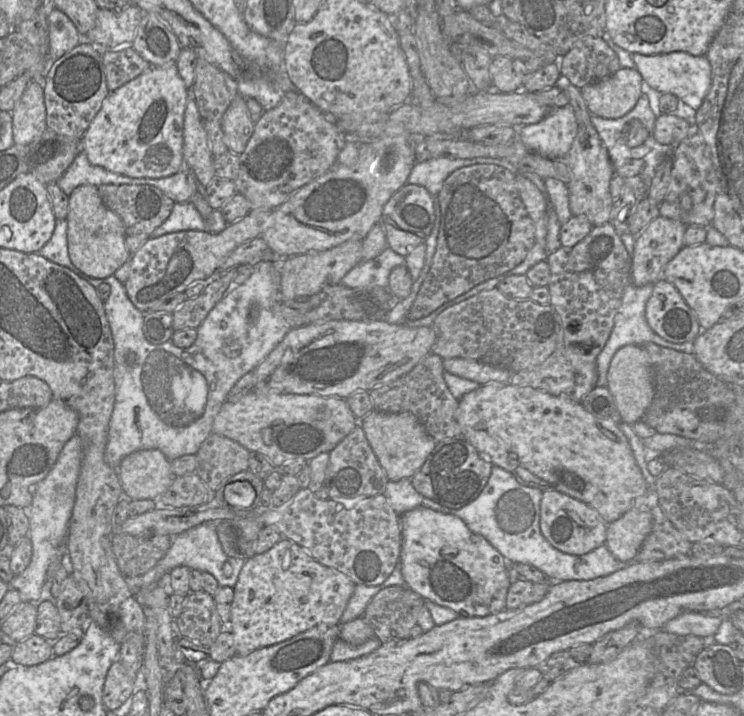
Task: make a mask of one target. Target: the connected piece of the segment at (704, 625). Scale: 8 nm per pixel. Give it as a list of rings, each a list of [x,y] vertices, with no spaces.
[[[684,612],[668,621],[662,629],[678,635],[692,634],[705,639],[712,639],[722,622],[719,614]]]

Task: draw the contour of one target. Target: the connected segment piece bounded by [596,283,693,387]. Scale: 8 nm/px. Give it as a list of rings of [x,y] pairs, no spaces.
[[[629,283],[626,286],[623,293],[621,305],[614,318],[614,326],[612,328],[610,336],[596,359],[596,367],[598,373],[596,386],[602,387],[607,385],[607,374],[613,355],[619,348],[629,344],[644,345],[646,343],[651,342],[665,348],[693,354],[693,342],[685,342],[685,343],[669,342],[658,336],[647,323],[646,303],[649,300],[653,292],[653,289],[654,289],[654,283],[648,283],[640,287],[636,287],[632,283]]]

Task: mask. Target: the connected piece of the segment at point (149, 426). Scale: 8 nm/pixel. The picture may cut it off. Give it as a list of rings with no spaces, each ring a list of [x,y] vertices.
[[[66,219],[56,220],[55,229],[50,240],[38,251],[38,253],[46,259],[70,269],[80,278],[86,280],[95,288],[97,288],[101,283],[107,283],[111,287],[110,295],[104,302],[104,309],[114,341],[115,404],[108,426],[107,443],[105,447],[104,457],[105,461],[113,468],[117,468],[125,456],[138,450],[158,449],[170,461],[173,461],[183,455],[196,455],[201,444],[208,438],[208,436],[212,434],[212,425],[214,418],[219,412],[221,406],[227,401],[228,394],[233,386],[243,375],[255,370],[256,367],[271,353],[271,351],[292,329],[284,320],[281,314],[279,274],[277,273],[277,270],[271,261],[260,261],[259,263],[254,265],[251,276],[243,284],[233,286],[230,291],[226,293],[226,295],[209,312],[205,320],[197,328],[197,338],[195,342],[188,348],[179,348],[174,345],[172,341],[167,341],[162,344],[153,344],[145,338],[143,334],[144,314],[132,304],[127,296],[124,284],[121,283],[114,275],[106,278],[92,278],[73,265],[68,255]]]

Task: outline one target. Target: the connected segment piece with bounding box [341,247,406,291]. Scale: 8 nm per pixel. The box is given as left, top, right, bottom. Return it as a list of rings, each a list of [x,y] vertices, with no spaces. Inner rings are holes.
[[[386,247],[377,257],[358,263],[341,280],[341,284],[359,291],[373,287],[388,288],[392,269],[405,266],[405,257]]]

